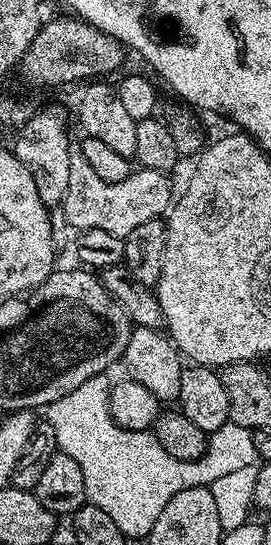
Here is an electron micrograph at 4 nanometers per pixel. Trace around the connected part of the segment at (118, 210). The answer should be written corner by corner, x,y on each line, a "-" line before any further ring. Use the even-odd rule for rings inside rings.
75,153
69,161
69,189
63,198
61,212
73,226
79,227
80,232
105,229
105,233
125,237
133,233
137,225
160,218
172,206
171,183
167,179
170,178
164,172
144,167
125,181
101,181
83,154

